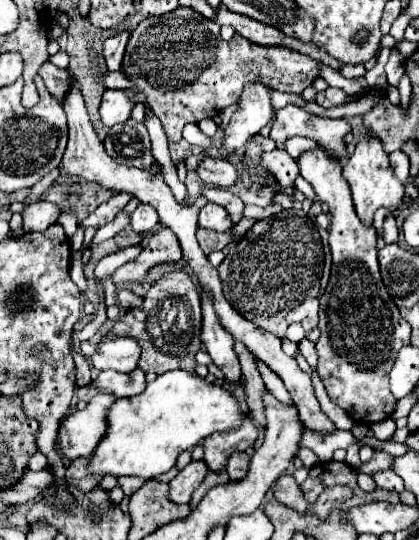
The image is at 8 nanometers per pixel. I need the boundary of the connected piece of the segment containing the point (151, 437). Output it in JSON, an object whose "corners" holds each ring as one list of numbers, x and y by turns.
{"corners":[[183,370,159,374,147,384,143,394,117,398,107,410,107,432,99,440,87,464,89,474,137,476,153,480,175,466,183,450,197,446,213,432,223,432,239,426,243,410,237,398,221,386,209,384,199,376]]}

